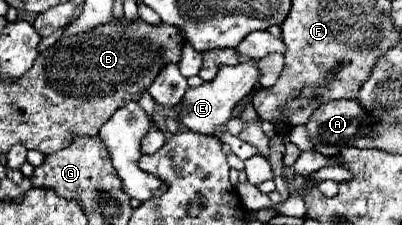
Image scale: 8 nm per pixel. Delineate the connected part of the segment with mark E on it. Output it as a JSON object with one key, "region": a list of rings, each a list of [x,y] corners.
{"region":[[[256,59],[238,63],[238,65],[220,65],[218,73],[216,73],[216,77],[212,81],[202,83],[200,87],[188,87],[186,89],[184,97],[180,99],[180,105],[174,107],[178,111],[176,117],[190,131],[218,137],[222,143],[228,144],[231,152],[243,161],[257,155],[256,148],[244,143],[240,138],[230,135],[225,130],[225,123],[226,119],[232,115],[236,103],[254,89],[258,79],[260,79],[260,67],[258,67]]]}

